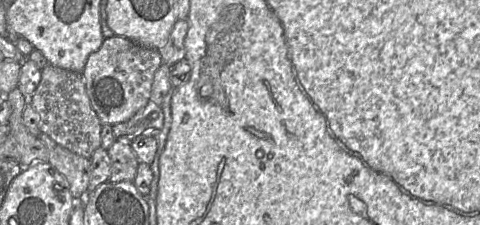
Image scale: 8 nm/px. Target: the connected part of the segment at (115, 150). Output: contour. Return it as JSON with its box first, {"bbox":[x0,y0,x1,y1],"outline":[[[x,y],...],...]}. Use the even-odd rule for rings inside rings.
{"bbox":[107,141,140,183],"outline":[[[115,141],[107,150],[110,158],[109,180],[113,183],[134,180],[140,163],[131,143]]]}

